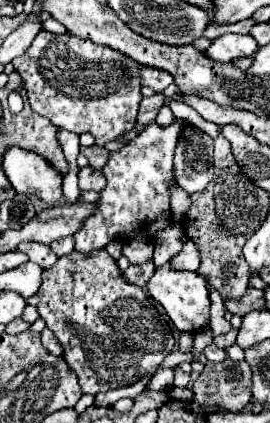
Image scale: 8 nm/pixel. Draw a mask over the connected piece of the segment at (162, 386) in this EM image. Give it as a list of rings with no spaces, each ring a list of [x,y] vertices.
[[[165,368],[157,372],[157,376],[153,376],[147,388],[157,390],[157,392],[169,392],[169,388],[173,388],[173,368]]]

